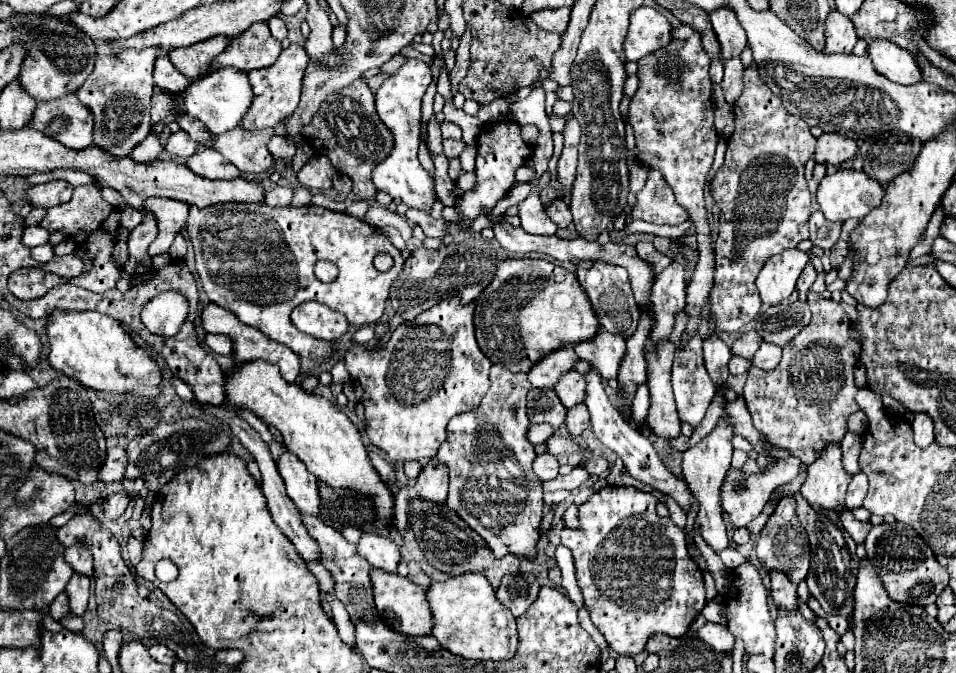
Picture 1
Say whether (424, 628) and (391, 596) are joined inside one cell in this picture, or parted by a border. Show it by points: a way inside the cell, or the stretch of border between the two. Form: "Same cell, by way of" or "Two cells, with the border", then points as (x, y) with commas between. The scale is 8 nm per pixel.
Same cell, by way of (407, 614)

